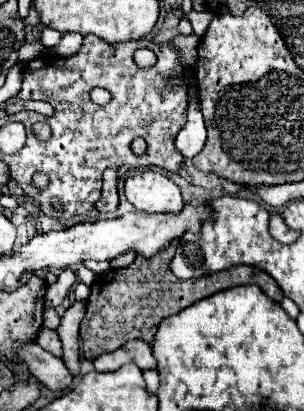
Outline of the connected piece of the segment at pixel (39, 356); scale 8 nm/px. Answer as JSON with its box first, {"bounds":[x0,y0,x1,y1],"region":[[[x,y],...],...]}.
{"bounds":[19,344,73,392],"region":[[[37,344],[21,346],[19,348],[19,356],[27,364],[27,368],[31,370],[31,374],[43,386],[47,386],[49,390],[57,392],[57,390],[65,390],[65,388],[71,386],[73,376],[67,370],[67,366],[63,364],[63,360],[51,356],[49,352],[45,352],[43,348],[39,348]]]}

